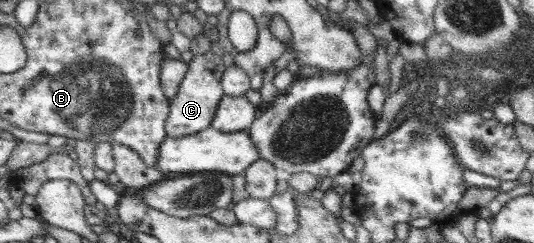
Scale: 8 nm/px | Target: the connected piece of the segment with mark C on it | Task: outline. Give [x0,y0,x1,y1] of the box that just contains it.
[165,51,225,136]

